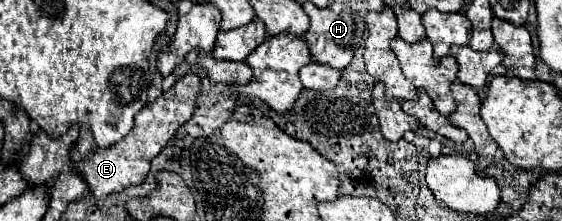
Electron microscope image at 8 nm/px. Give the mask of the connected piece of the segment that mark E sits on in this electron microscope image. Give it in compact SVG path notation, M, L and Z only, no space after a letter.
M187 73L185 77L177 79L177 83L169 91L163 91L161 97L157 97L153 103L145 105L145 109L139 113L139 117L135 117L135 127L119 143L115 143L107 149L97 147L89 127L81 127L79 141L71 151L71 159L75 161L75 167L79 169L81 177L87 181L91 193L95 197L107 197L113 191L143 183L149 173L149 161L167 145L167 141L175 135L175 131L185 121L191 119L199 91L201 91L199 75Z

